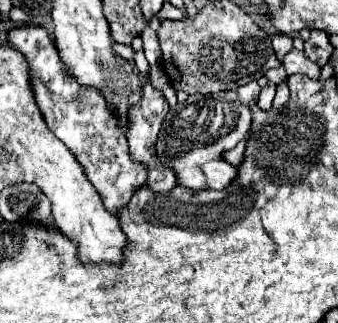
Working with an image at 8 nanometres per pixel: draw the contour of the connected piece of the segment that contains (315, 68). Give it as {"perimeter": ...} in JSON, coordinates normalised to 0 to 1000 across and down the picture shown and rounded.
{"perimeter":[[[873,146],[843,170],[837,207],[843,207],[849,232],[891,226],[891,232],[908,232],[908,238],[926,238],[926,245],[938,245],[938,238],[944,238],[944,220],[950,220],[950,207],[944,207],[938,195],[914,189],[914,183],[902,176],[902,164],[896,164],[896,158],[879,158]]]}

